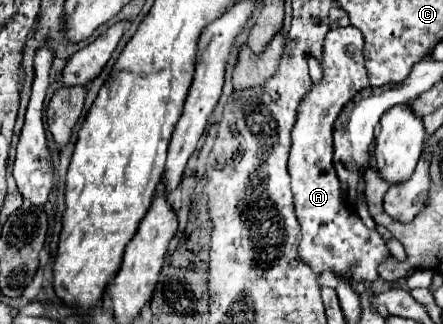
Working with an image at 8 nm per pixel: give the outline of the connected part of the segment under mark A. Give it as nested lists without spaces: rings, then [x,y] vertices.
[[[354,26],[332,28],[324,40],[324,78],[318,86],[302,98],[298,108],[298,120],[292,128],[292,150],[288,158],[288,172],[292,178],[292,192],[296,204],[296,216],[302,226],[300,230],[300,258],[308,262],[314,272],[348,272],[354,264],[352,280],[374,282],[378,278],[378,266],[390,258],[390,250],[376,230],[368,230],[360,216],[348,212],[340,198],[340,182],[332,162],[332,130],[340,110],[370,84],[366,78],[362,32]]]

